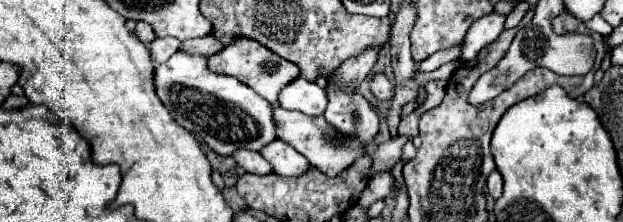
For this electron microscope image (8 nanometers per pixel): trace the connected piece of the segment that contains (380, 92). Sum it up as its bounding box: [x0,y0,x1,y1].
[369,73,393,101]

